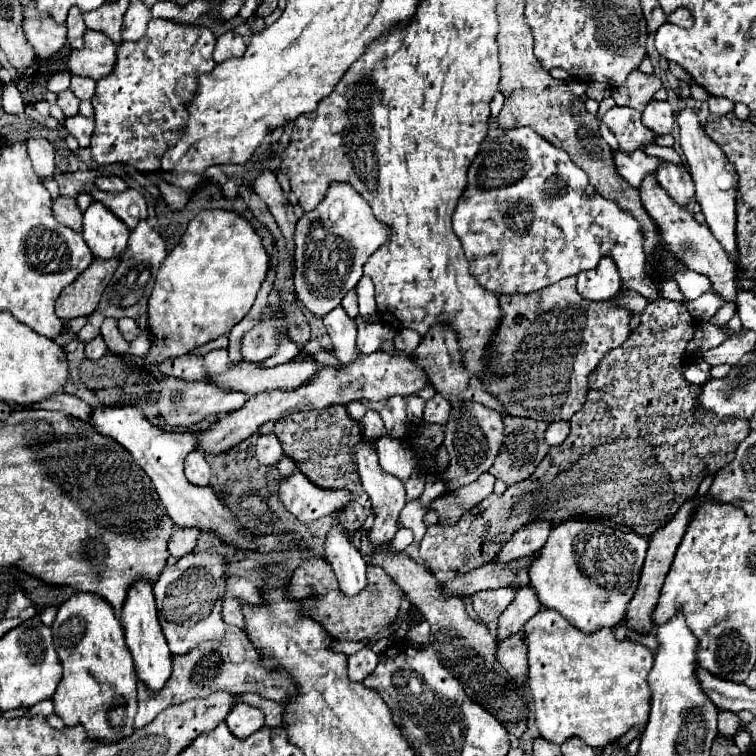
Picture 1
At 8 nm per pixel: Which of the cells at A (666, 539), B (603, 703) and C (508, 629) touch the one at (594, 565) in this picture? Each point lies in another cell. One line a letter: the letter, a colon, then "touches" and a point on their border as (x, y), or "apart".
A: touches (639, 578)
B: touches (572, 624)
C: touches (536, 595)

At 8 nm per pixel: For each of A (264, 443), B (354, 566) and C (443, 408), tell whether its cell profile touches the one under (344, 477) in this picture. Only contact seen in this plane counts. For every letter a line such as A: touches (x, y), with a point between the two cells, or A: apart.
A: touches (278, 441)
B: touches (342, 527)
C: apart

